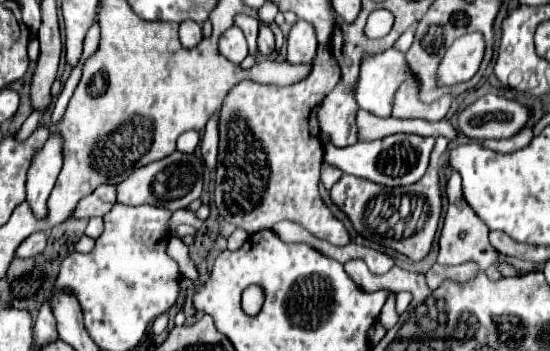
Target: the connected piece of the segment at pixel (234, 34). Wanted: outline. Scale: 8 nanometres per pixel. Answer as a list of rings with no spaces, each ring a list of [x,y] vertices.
[[[230,27],[220,39],[218,39],[218,51],[222,57],[226,57],[232,63],[242,63],[244,57],[248,55],[246,39],[240,27]]]

